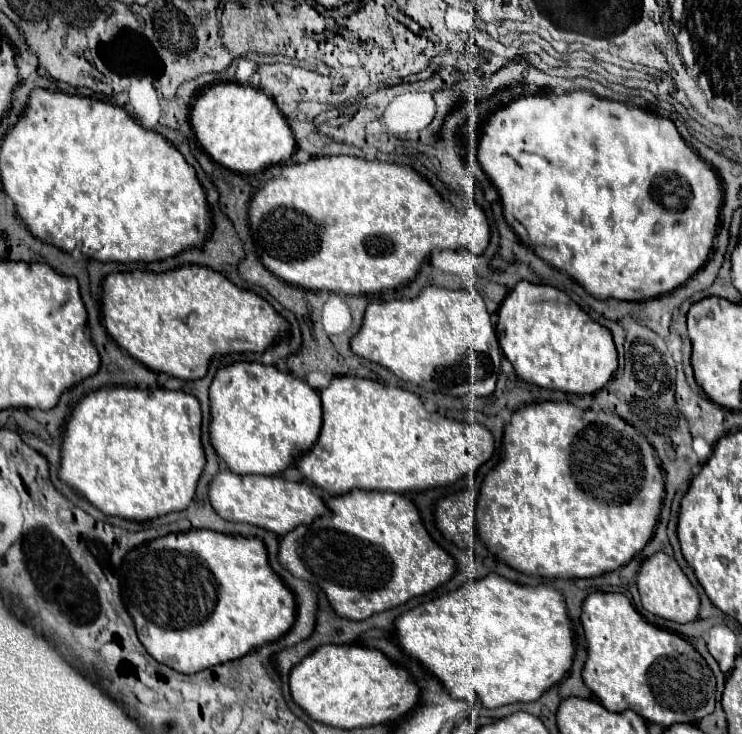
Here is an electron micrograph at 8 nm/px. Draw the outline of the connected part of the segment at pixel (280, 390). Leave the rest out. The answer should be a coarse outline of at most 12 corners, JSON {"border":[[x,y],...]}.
{"border":[[259,362],[219,368],[211,446],[281,474],[321,430],[317,390]]}

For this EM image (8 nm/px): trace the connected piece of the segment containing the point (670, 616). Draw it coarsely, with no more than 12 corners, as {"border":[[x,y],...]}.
{"border":[[663,552],[639,568],[643,608],[693,622],[699,594]]}

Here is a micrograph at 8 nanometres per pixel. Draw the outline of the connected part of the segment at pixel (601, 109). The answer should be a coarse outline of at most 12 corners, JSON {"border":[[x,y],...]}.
{"border":[[591,90],[481,124],[505,222],[599,300],[685,284],[721,184]]}

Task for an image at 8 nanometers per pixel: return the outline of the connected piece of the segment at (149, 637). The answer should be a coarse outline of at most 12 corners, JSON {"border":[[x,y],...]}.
{"border":[[167,534],[121,564],[145,650],[183,674],[279,640],[263,542]]}

